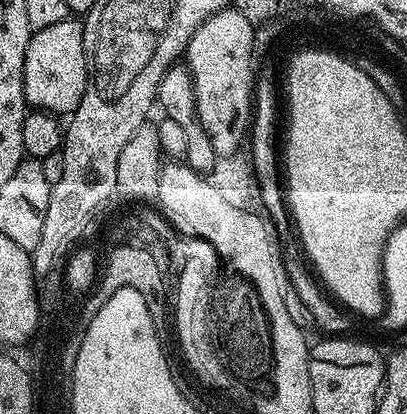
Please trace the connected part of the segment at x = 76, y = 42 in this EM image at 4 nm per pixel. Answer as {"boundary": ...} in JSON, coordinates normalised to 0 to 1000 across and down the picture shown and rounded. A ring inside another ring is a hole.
{"boundary":[[[160,43],[76,85],[71,106],[61,116],[54,193],[71,258],[143,280],[162,280],[182,271],[204,237],[214,198],[204,63],[194,46]]]}

